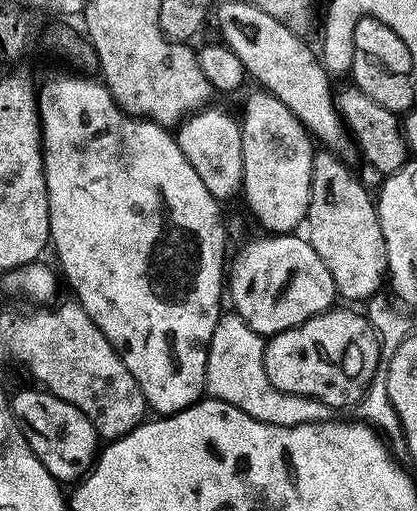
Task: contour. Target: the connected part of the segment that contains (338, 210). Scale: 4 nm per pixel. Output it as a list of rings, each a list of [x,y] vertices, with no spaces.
[[[322,150],[316,156],[316,176],[319,181],[326,180],[326,196],[319,195],[312,205],[308,239],[324,266],[328,266],[337,295],[350,300],[366,300],[376,295],[382,286],[384,288],[388,280],[385,240],[375,208],[376,200],[340,161],[329,155],[333,156]]]

